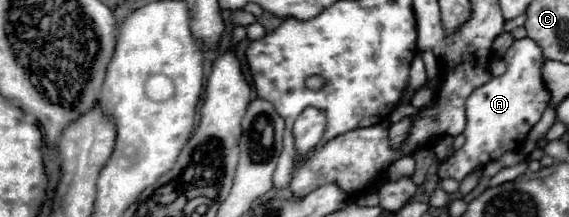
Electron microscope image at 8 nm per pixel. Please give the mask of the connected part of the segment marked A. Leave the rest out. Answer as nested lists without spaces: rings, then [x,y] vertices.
[[[529,38],[515,40],[503,60],[507,62],[507,72],[491,78],[467,98],[467,128],[463,132],[465,144],[439,166],[439,178],[455,178],[461,182],[475,168],[497,160],[509,150],[519,150],[529,130],[539,122],[543,110],[547,108],[551,94],[541,78],[541,66],[545,60],[541,60],[537,44]]]

